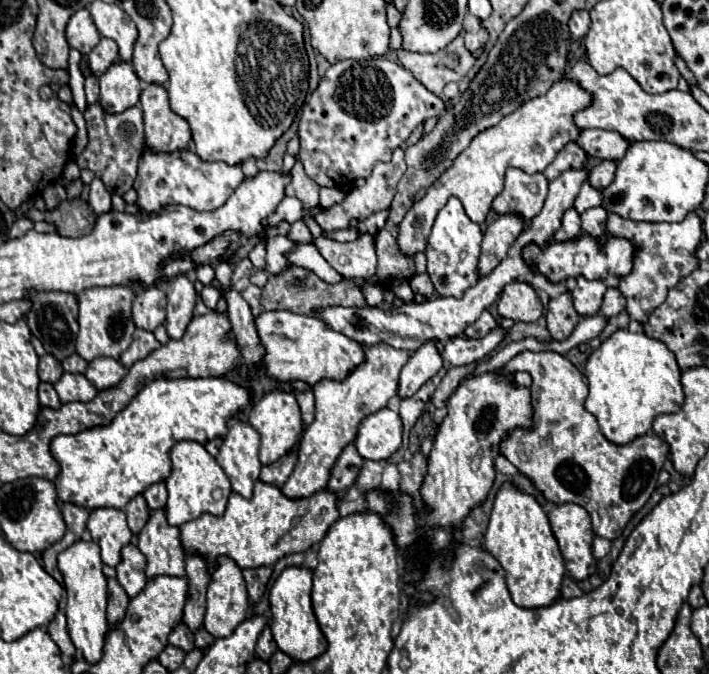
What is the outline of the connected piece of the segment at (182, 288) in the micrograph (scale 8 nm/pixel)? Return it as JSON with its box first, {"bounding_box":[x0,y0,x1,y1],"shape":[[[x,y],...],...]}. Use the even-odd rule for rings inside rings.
{"bounding_box":[165,275,197,339],"shape":[[[177,275],[167,287],[167,319],[165,327],[171,339],[181,339],[189,321],[193,319],[193,307],[197,303],[197,291],[185,275]]]}

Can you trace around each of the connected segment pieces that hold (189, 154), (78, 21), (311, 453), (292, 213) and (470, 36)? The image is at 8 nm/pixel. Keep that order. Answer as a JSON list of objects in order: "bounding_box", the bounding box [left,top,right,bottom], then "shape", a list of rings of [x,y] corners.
[{"bounding_box":[135,147,245,213],"shape":[[[149,147],[143,149],[135,179],[135,191],[137,191],[137,209],[139,213],[155,213],[165,205],[185,205],[197,211],[213,211],[221,207],[233,189],[241,185],[245,179],[239,165],[227,165],[223,161],[203,161],[197,153],[193,153],[189,147],[173,151],[173,153],[159,153],[151,151]]]},{"bounding_box":[67,9,101,55],"shape":[[[79,9],[67,23],[67,43],[69,47],[75,47],[79,53],[87,55],[97,43],[101,35],[91,19],[91,13],[87,9]]]},{"bounding_box":[283,343,409,497],"shape":[[[375,343],[365,347],[365,361],[357,365],[343,381],[321,379],[313,387],[315,395],[315,421],[307,427],[305,437],[301,439],[299,461],[283,485],[287,497],[309,497],[315,491],[327,487],[333,461],[337,461],[341,449],[351,443],[357,435],[357,425],[371,413],[383,409],[391,397],[397,395],[399,373],[409,359],[409,351],[395,349],[387,343]]]},{"bounding_box":[265,197,303,227],"shape":[[[285,197],[281,201],[281,205],[277,207],[277,211],[273,213],[273,217],[269,217],[269,221],[265,221],[265,227],[271,227],[271,225],[277,225],[279,221],[297,221],[303,217],[303,203],[295,197]]]},{"bounding_box":[465,27,487,51],"shape":[[[479,27],[477,31],[467,31],[465,33],[465,45],[469,51],[479,51],[483,49],[487,43],[487,29],[485,27]]]}]

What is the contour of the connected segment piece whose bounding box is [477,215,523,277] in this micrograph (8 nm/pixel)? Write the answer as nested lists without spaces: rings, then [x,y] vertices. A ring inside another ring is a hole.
[[[501,215],[487,227],[477,265],[479,277],[489,275],[501,263],[501,259],[507,257],[509,247],[513,245],[513,241],[519,237],[521,231],[523,231],[523,219],[517,215]]]

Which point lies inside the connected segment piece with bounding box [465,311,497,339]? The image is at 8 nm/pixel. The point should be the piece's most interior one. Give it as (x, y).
(485, 323)

